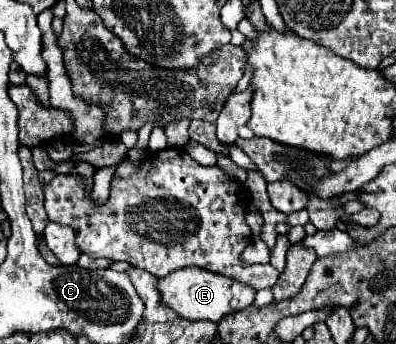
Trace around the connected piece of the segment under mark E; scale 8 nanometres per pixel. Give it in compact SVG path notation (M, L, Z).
M197 266L181 268L181 270L175 270L175 272L159 278L157 290L161 294L161 304L175 310L181 318L211 320L211 322L219 322L227 314L231 314L235 310L239 312L239 310L251 306L253 298L255 298L255 290L251 286L241 284L233 278L225 278L221 274L213 274L213 272L209 272L205 268L197 268Z

